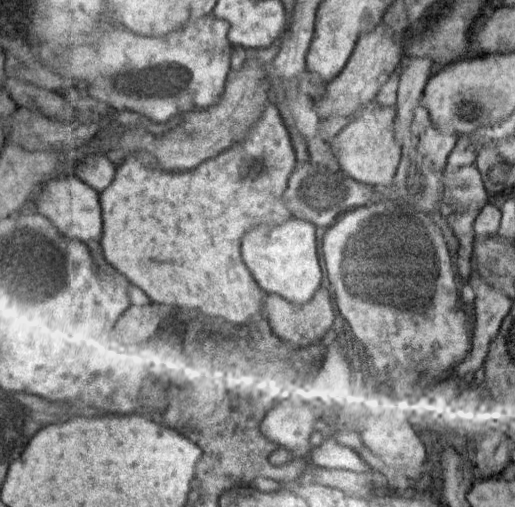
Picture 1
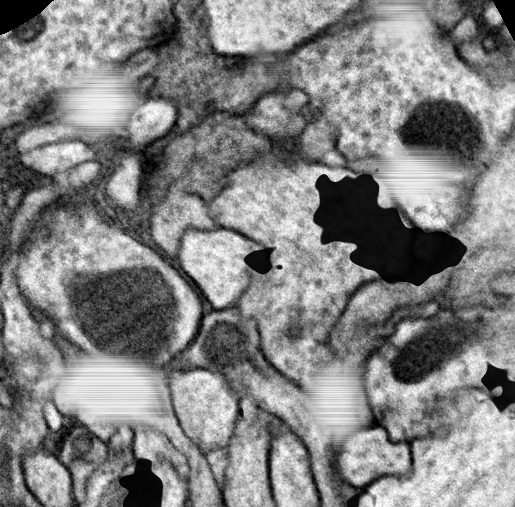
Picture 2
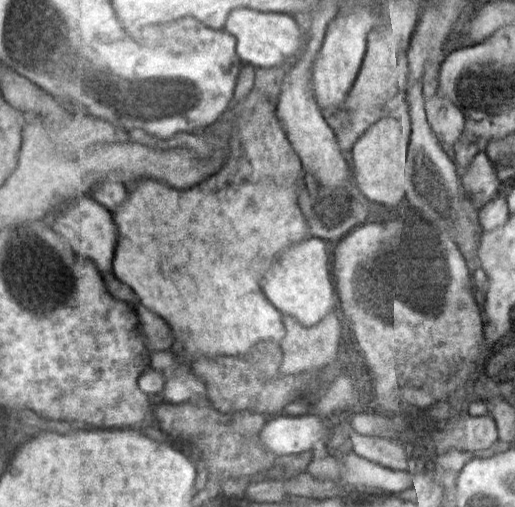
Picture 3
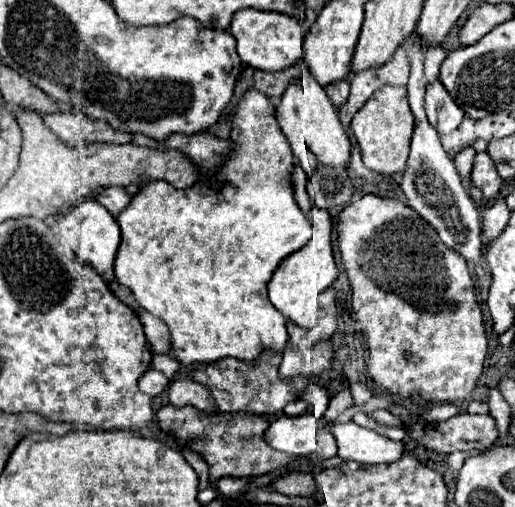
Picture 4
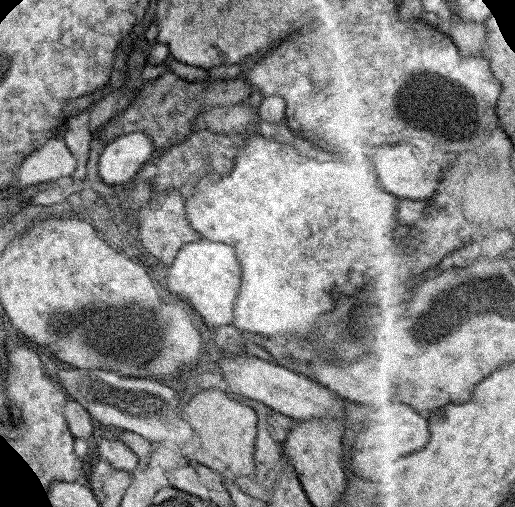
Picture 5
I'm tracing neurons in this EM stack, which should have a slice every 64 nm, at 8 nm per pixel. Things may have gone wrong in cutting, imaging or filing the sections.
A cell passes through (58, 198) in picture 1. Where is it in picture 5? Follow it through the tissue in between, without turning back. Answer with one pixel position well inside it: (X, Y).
(408, 174)

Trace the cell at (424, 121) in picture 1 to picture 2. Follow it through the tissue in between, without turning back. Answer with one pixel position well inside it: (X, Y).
(179, 462)

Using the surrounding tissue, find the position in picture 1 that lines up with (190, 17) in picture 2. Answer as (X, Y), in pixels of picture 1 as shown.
(206, 494)

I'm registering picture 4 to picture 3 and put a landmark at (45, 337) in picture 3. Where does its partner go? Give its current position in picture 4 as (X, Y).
(45, 339)

